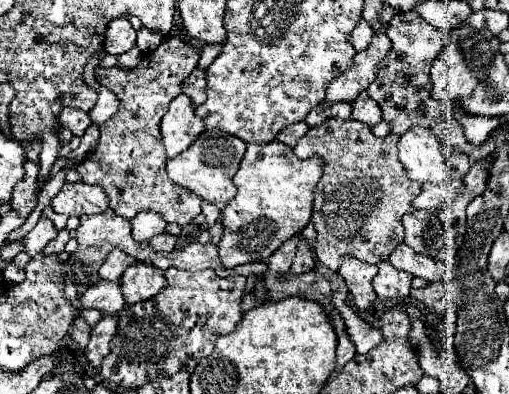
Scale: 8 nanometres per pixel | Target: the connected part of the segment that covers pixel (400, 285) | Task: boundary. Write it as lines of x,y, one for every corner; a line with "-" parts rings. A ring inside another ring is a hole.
388,260
378,264
378,274
374,276
374,290
380,298
404,300
412,286
412,276
404,270
396,270

